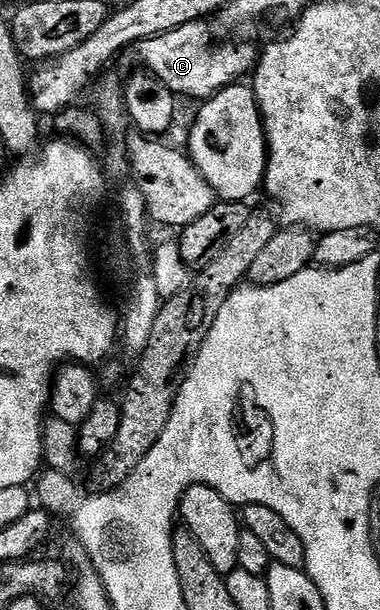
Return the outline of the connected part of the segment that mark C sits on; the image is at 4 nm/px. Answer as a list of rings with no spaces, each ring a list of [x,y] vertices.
[[[207,22],[187,23],[178,29],[170,29],[170,33],[162,33],[158,37],[150,37],[146,41],[135,44],[136,59],[141,63],[143,70],[151,74],[152,78],[162,81],[166,89],[170,89],[177,95],[195,101],[212,99],[224,87],[235,87],[241,81],[247,80],[255,72],[258,62],[258,47],[250,41],[224,41],[220,44],[212,43],[213,32]]]

